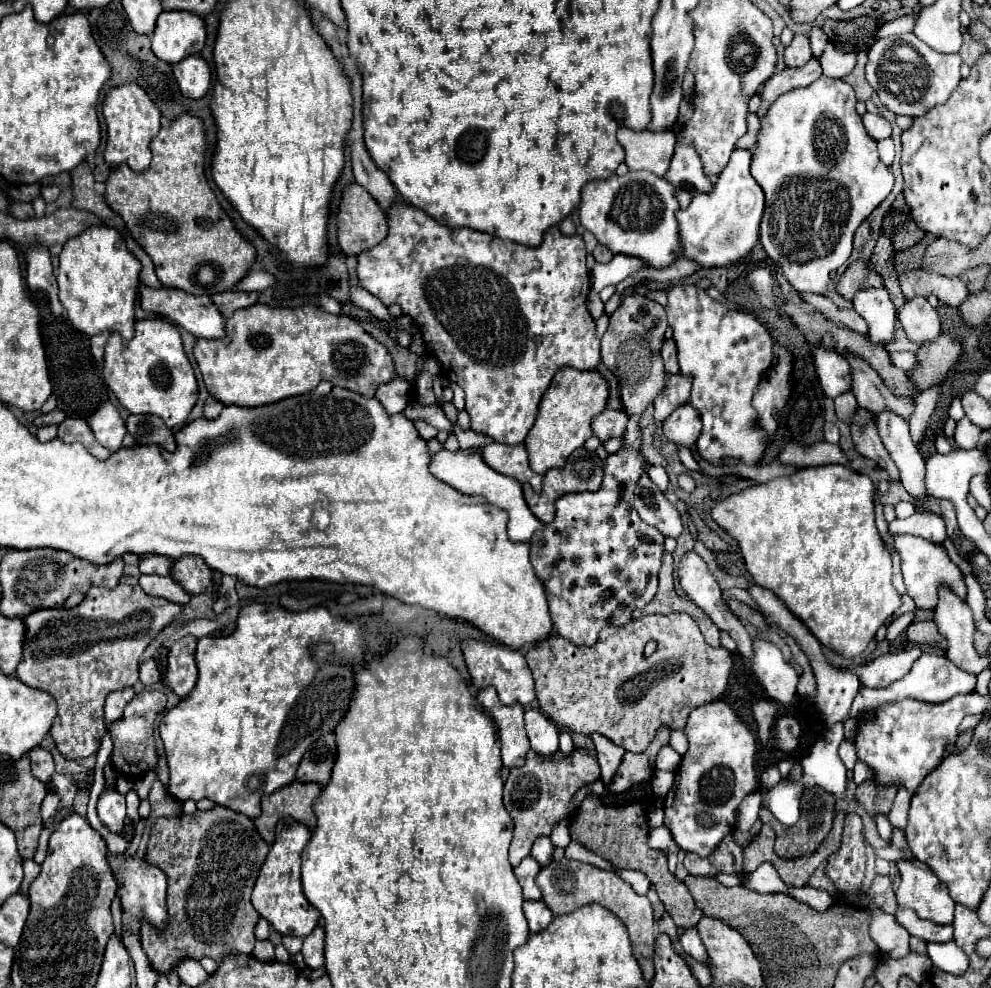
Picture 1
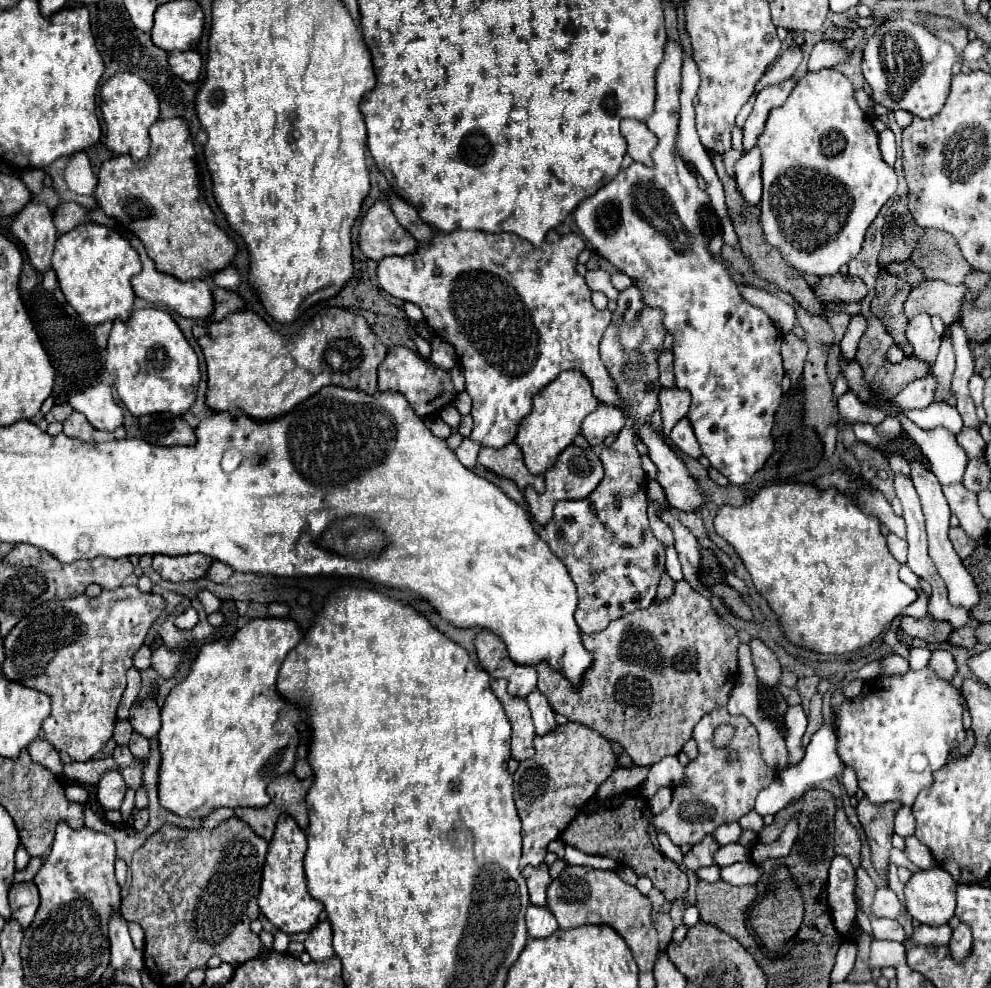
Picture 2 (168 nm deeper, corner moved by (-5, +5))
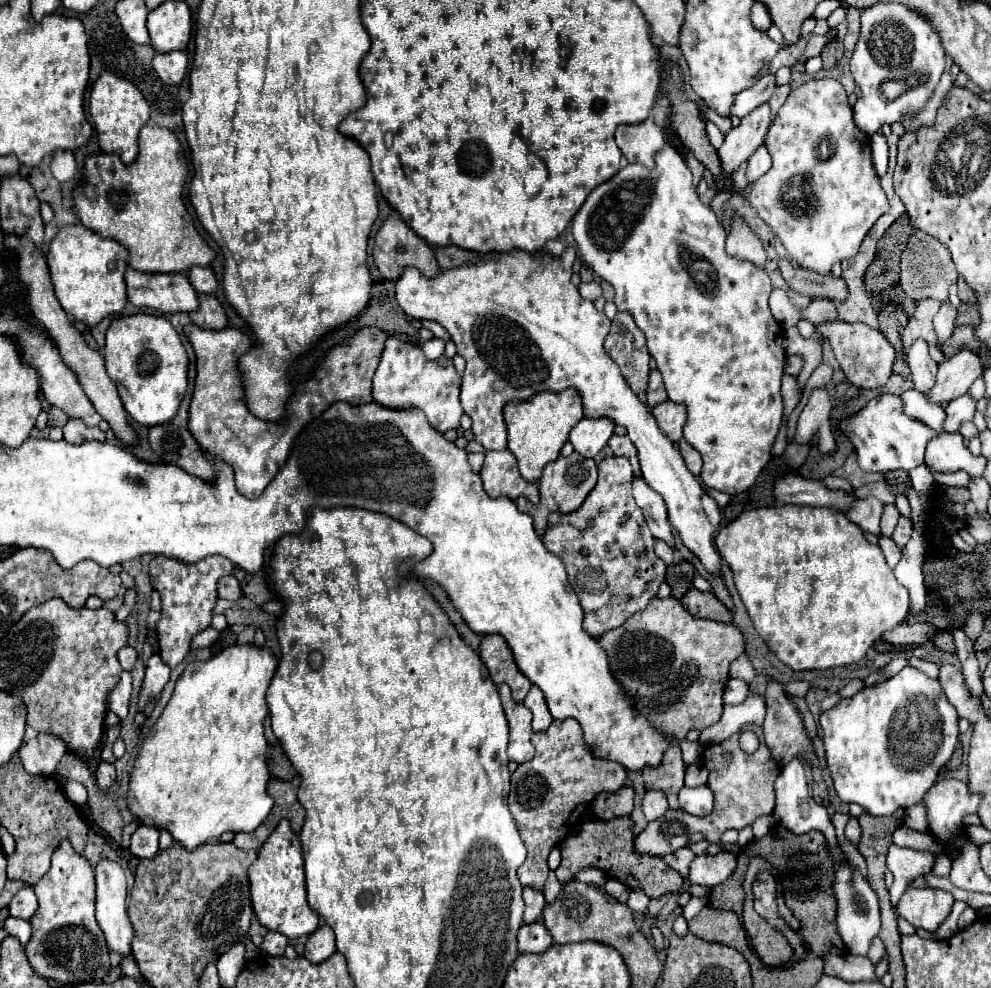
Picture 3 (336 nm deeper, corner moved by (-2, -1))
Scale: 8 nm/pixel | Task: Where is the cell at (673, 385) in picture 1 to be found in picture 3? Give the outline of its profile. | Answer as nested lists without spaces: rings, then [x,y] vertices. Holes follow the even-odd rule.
[[[662,402],[652,408],[652,414],[658,422],[658,428],[672,440],[678,442],[682,438],[682,428],[686,422],[686,408],[674,402]]]

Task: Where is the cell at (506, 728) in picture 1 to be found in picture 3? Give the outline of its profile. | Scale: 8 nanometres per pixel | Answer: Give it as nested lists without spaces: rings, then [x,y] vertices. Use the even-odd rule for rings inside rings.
[[[500,684],[498,692],[500,692],[502,706],[504,706],[504,712],[508,716],[508,724],[510,724],[508,758],[522,764],[522,762],[526,762],[526,760],[530,760],[534,756],[534,746],[530,744],[532,714],[522,702],[512,700],[510,688],[506,684]]]

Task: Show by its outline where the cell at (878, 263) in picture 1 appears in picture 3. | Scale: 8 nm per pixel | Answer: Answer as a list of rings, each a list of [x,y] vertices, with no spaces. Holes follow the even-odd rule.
[[[888,304],[878,314],[878,324],[880,324],[880,332],[886,336],[886,340],[896,351],[896,357],[899,362],[894,364],[893,372],[900,374],[902,378],[908,378],[910,370],[908,370],[908,364],[904,364],[906,362],[906,355],[901,341],[902,330],[908,324],[906,314],[896,304]]]

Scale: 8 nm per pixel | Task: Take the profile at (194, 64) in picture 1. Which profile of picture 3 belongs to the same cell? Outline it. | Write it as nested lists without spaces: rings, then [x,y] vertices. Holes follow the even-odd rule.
[[[166,52],[156,54],[152,68],[166,84],[180,84],[188,72],[188,56],[184,52]]]

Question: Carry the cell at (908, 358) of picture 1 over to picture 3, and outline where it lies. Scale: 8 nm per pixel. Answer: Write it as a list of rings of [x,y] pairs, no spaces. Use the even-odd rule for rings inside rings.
[[[842,320],[822,322],[816,324],[816,330],[824,340],[830,342],[836,360],[846,374],[846,378],[858,386],[858,388],[880,388],[886,384],[886,380],[892,376],[892,364],[894,364],[894,348],[888,344],[888,340],[882,336],[880,330],[874,330],[866,324],[846,324]]]

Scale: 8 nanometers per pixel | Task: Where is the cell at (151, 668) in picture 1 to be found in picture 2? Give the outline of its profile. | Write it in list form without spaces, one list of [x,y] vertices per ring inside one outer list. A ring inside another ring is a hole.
[[[141,646],[139,650],[137,650],[137,654],[133,656],[133,666],[137,668],[137,670],[147,670],[147,668],[151,668],[151,648],[147,648],[147,646]]]

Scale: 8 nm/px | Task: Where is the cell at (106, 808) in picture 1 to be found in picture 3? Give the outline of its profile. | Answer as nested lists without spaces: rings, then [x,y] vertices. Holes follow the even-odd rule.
[[[100,762],[98,764],[98,770],[96,770],[96,780],[100,784],[100,788],[106,792],[110,790],[110,786],[114,784],[116,780],[116,772],[114,772],[114,766],[108,764],[108,762]]]

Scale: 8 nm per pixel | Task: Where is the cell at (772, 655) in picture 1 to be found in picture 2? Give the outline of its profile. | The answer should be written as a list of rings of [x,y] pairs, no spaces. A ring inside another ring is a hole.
[[[791,704],[785,714],[785,744],[789,750],[789,764],[797,764],[803,756],[801,738],[807,728],[807,716],[799,704]]]

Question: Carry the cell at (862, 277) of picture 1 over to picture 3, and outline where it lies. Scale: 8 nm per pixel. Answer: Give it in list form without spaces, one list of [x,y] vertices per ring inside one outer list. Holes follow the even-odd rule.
[[[780,260],[780,272],[792,290],[806,294],[810,298],[830,298],[830,300],[846,298],[846,282],[832,274],[818,274],[814,270],[806,270],[800,266],[796,268],[788,260]]]

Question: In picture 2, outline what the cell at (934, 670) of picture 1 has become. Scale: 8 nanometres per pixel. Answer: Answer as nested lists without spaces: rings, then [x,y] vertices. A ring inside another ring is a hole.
[[[933,650],[927,668],[941,680],[949,682],[957,676],[957,662],[949,650]]]

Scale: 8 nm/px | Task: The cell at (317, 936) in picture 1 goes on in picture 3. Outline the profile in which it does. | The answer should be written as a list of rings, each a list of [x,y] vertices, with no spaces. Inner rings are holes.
[[[322,926],[318,928],[314,934],[310,934],[308,942],[306,942],[306,952],[304,956],[314,962],[320,964],[326,958],[330,958],[336,952],[336,942],[334,942],[334,932],[330,926]]]

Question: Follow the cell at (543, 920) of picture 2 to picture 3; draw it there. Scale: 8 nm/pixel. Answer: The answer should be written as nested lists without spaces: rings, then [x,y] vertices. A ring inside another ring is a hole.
[[[522,924],[518,932],[518,952],[520,954],[540,954],[552,946],[552,938],[548,930],[540,924]]]

